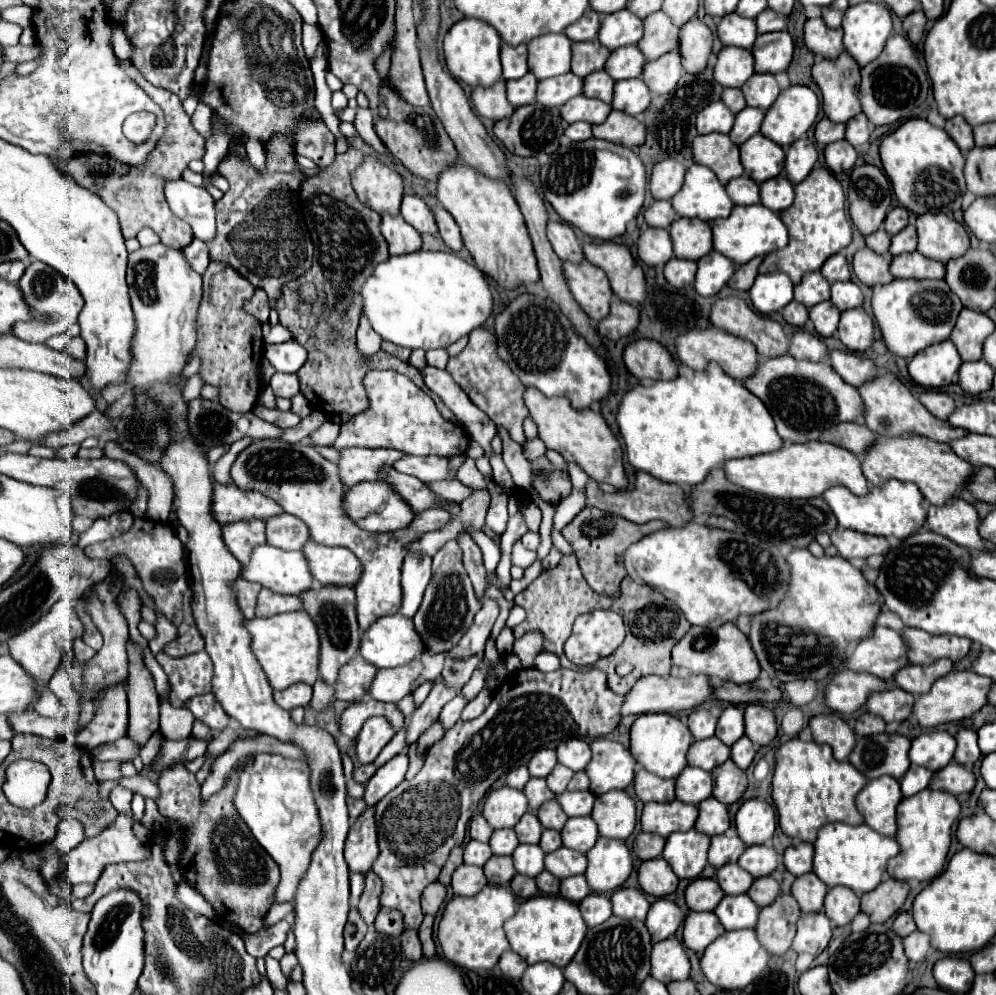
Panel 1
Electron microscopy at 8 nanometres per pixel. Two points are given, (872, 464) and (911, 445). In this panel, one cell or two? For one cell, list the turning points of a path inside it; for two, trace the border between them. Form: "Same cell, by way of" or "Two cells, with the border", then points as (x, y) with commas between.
Same cell, by way of (894, 445)

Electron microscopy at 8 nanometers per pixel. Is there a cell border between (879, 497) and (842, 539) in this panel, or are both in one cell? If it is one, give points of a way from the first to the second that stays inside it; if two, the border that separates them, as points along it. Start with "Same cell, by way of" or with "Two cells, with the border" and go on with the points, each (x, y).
Two cells, with the border (839, 527), (850, 530), (856, 530), (856, 532), (861, 532), (864, 534), (881, 536), (890, 539)

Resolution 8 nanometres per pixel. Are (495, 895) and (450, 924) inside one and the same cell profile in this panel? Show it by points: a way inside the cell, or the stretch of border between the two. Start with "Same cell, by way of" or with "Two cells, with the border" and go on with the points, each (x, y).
Same cell, by way of (483, 908), (470, 908)

